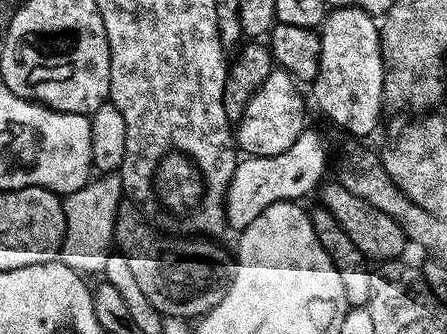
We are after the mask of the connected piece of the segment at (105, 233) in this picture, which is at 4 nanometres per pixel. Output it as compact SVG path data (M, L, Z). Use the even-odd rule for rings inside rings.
M106 172L86 183L84 188L65 195L62 207L66 217L66 237L62 240L60 260L83 276L98 274L114 246L114 221L118 205L124 200L122 180L117 173Z

